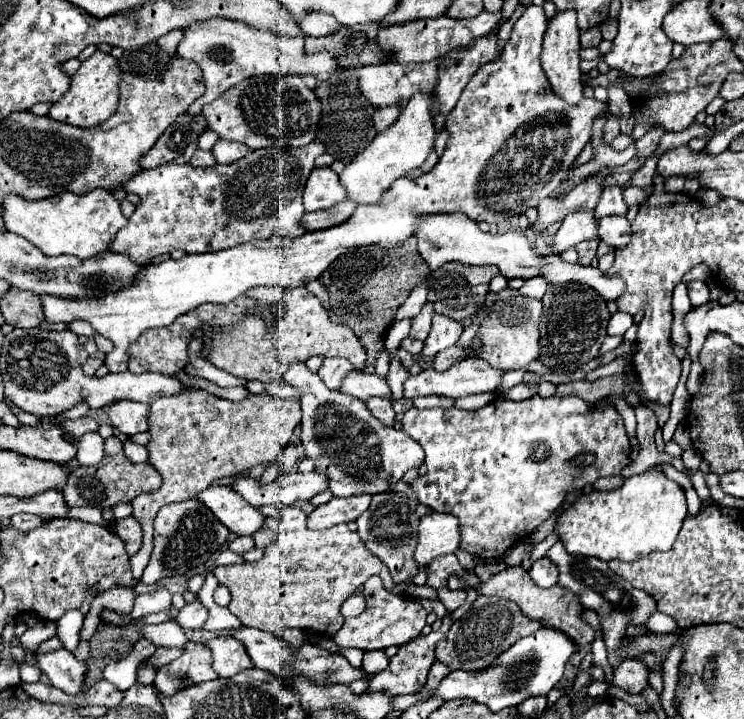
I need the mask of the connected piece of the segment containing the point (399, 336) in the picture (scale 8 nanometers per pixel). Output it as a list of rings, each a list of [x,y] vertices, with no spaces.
[[[403,319],[394,323],[386,333],[385,347],[390,354],[390,360],[400,345],[401,341],[408,337],[412,325],[412,319]]]

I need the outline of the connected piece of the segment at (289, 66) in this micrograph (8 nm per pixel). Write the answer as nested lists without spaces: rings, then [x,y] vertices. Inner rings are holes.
[[[208,19],[202,23],[192,23],[186,27],[186,33],[178,45],[178,55],[182,59],[190,59],[194,63],[198,63],[198,67],[204,73],[204,81],[206,81],[206,93],[200,97],[202,103],[208,103],[212,99],[218,99],[226,89],[230,89],[232,85],[252,77],[252,75],[271,75],[281,77],[288,74],[310,74],[318,81],[338,81],[332,80],[333,71],[338,69],[336,59],[331,57],[329,53],[317,53],[314,55],[306,55],[304,51],[304,35],[296,35],[296,37],[280,37],[274,35],[270,31],[262,31],[262,29],[252,29],[246,23],[232,23],[230,19]]]

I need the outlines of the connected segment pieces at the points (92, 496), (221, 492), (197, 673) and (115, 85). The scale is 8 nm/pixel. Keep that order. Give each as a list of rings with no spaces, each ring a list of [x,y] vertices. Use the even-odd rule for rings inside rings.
[[[112,435],[104,441],[104,459],[98,465],[92,467],[78,467],[66,485],[62,489],[62,495],[66,497],[66,505],[72,507],[98,507],[98,509],[110,509],[118,503],[130,503],[136,495],[146,491],[156,491],[162,485],[162,475],[150,465],[150,463],[132,463],[126,459],[122,451],[122,441]]]
[[[212,485],[198,499],[236,535],[252,535],[262,527],[264,515],[228,485]]]
[[[188,643],[178,659],[156,671],[154,685],[166,695],[174,695],[178,689],[216,677],[218,673],[212,669],[210,651],[202,643]]]
[[[96,51],[90,59],[86,59],[80,69],[70,77],[70,87],[62,95],[60,101],[56,101],[50,107],[50,117],[62,123],[70,123],[76,127],[94,127],[104,123],[114,109],[118,107],[118,89],[120,89],[120,65],[118,59],[112,57],[110,53]]]

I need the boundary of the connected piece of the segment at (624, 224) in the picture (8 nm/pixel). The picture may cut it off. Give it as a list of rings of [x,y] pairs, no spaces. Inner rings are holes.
[[[608,215],[600,219],[600,239],[604,239],[610,247],[622,249],[630,243],[630,237],[632,237],[632,225],[626,217]]]

